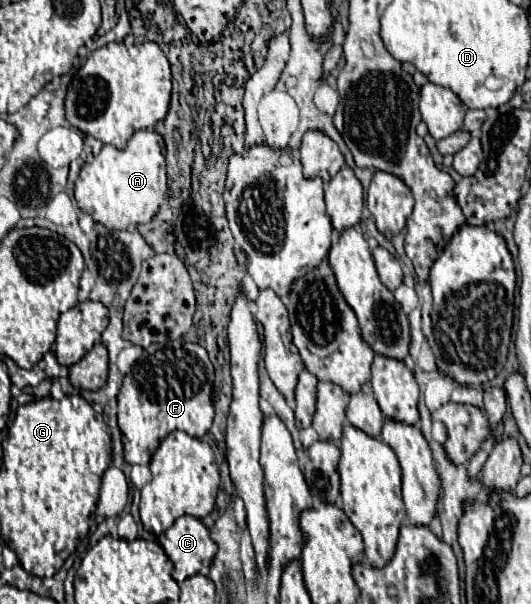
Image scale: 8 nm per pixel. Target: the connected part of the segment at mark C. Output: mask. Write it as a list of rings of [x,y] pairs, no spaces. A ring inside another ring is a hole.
[[[181,516],[165,530],[163,550],[173,562],[173,578],[181,584],[185,578],[207,568],[217,552],[217,544],[209,538],[209,530],[199,518]]]

